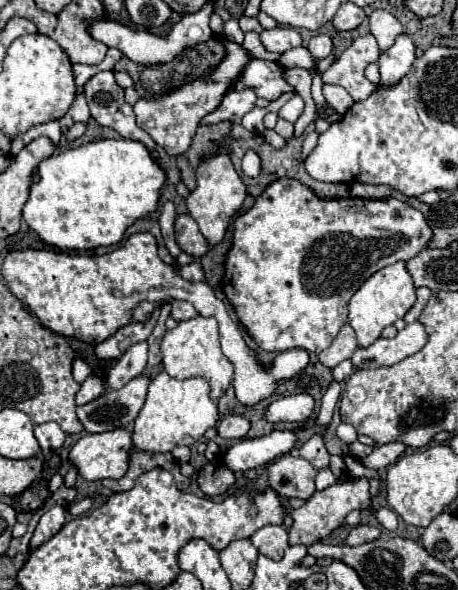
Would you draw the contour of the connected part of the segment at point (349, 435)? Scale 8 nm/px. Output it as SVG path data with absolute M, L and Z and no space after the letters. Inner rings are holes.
M339 424L339 428L337 428L337 438L341 438L345 444L351 444L351 442L357 440L357 432L355 432L353 426L349 426L349 424Z

